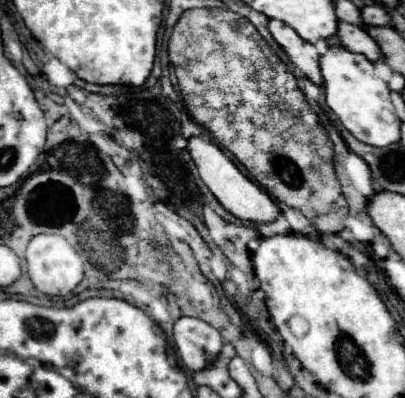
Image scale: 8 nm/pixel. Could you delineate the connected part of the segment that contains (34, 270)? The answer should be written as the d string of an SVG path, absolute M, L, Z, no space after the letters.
M37 234L25 252L27 274L33 286L49 296L65 296L69 294L83 278L83 260L79 252L59 234Z

